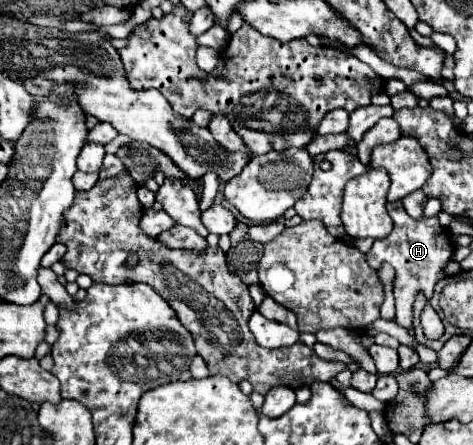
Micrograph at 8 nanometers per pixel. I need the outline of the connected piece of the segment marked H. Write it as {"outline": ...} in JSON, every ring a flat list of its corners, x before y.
{"outline":[[393,201,387,203,387,211,391,215,391,219,395,221,393,231,389,233,389,237,385,239,377,239,373,243,373,247,367,253,367,263,373,269,379,269,383,263,389,263,395,267,397,271,397,279,395,279,395,303,397,303,397,325,411,329,413,327,413,301,419,293,430,300,432,298,435,283,439,279,443,279,443,267,445,263,451,259,453,255,453,243,449,241,449,233,445,227,439,225,437,217,421,217,421,219,413,219,405,213,401,201]]}

